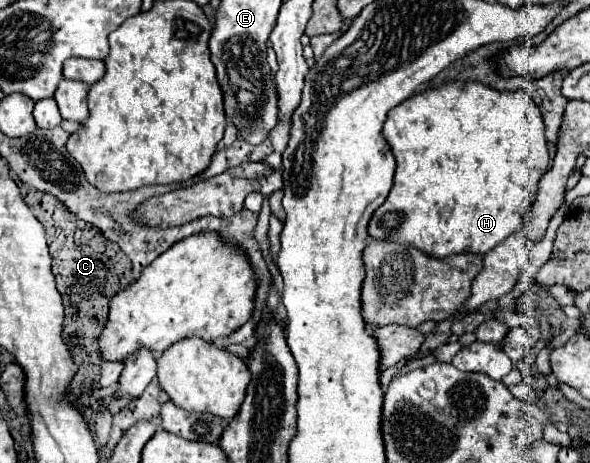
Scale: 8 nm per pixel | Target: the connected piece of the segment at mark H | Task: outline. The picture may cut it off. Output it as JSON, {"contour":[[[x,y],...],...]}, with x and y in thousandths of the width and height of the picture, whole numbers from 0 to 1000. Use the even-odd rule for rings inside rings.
{"contour":[[[763,175],[763,179],[753,179],[746,188],[715,197],[708,205],[698,205],[698,210],[685,214],[678,227],[671,227],[658,244],[658,257],[651,266],[651,292],[654,292],[654,305],[661,309],[664,326],[668,326],[675,361],[671,361],[668,400],[661,408],[661,421],[651,434],[651,443],[634,456],[634,464],[627,473],[627,486],[624,486],[624,503],[634,516],[661,516],[661,521],[671,521],[671,525],[695,525],[695,529],[708,533],[712,542],[719,542],[722,551],[736,551],[736,555],[756,555],[756,551],[766,551],[766,546],[790,546],[790,542],[820,551],[837,529],[854,521],[864,503],[878,499],[885,490],[888,456],[908,430],[912,391],[925,374],[929,348],[932,348],[929,313],[925,313],[925,296],[922,296],[922,261],[919,261],[919,248],[915,248],[908,222],[898,214],[898,205],[885,192],[841,197],[841,192],[834,192],[820,179],[810,179],[810,175]]]}

